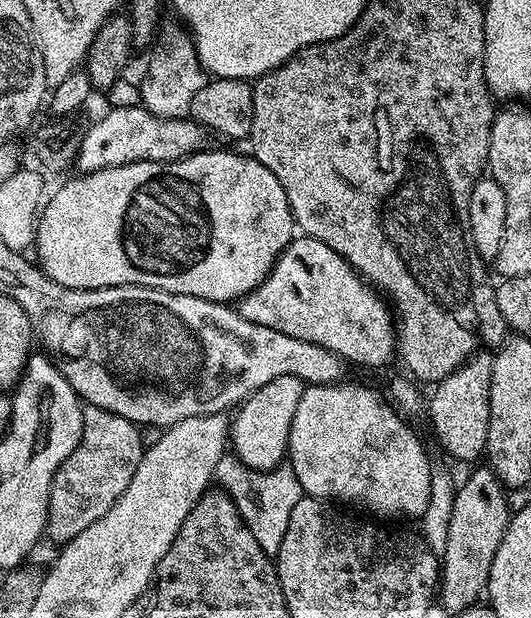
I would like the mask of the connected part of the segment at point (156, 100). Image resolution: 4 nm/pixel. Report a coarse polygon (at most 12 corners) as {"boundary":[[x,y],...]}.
{"boundary":[[182,27],[139,84],[142,107],[182,120],[209,79]]}

